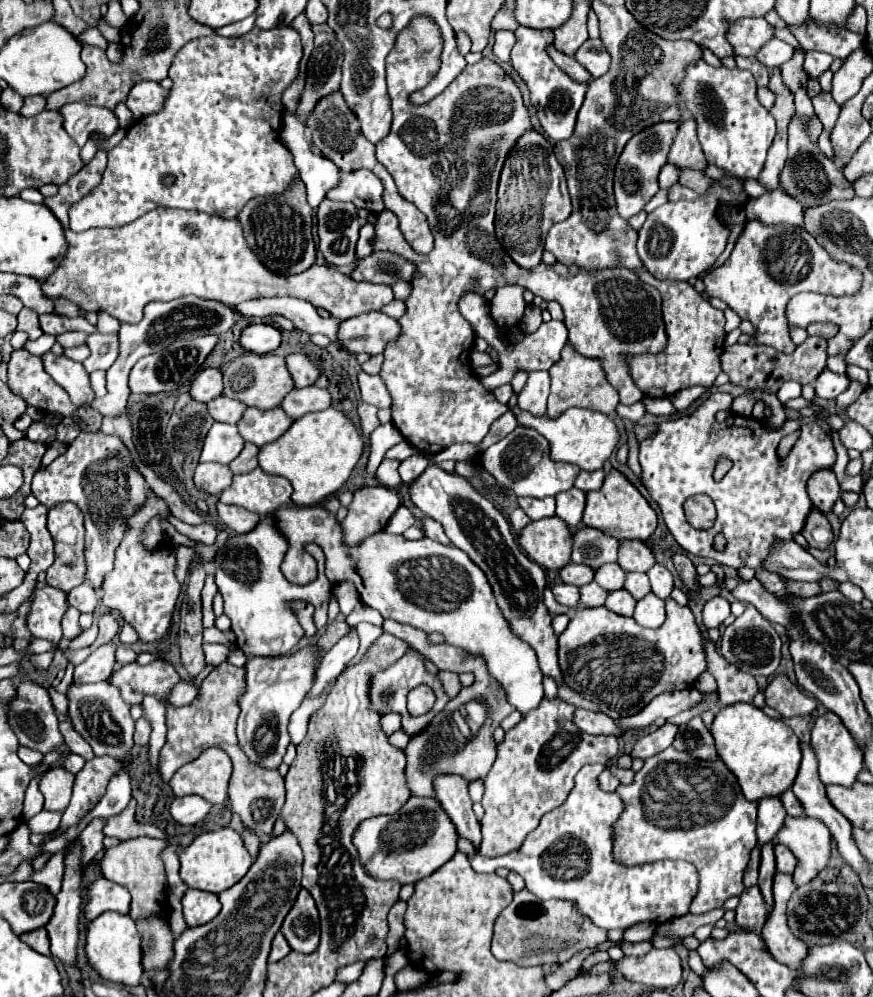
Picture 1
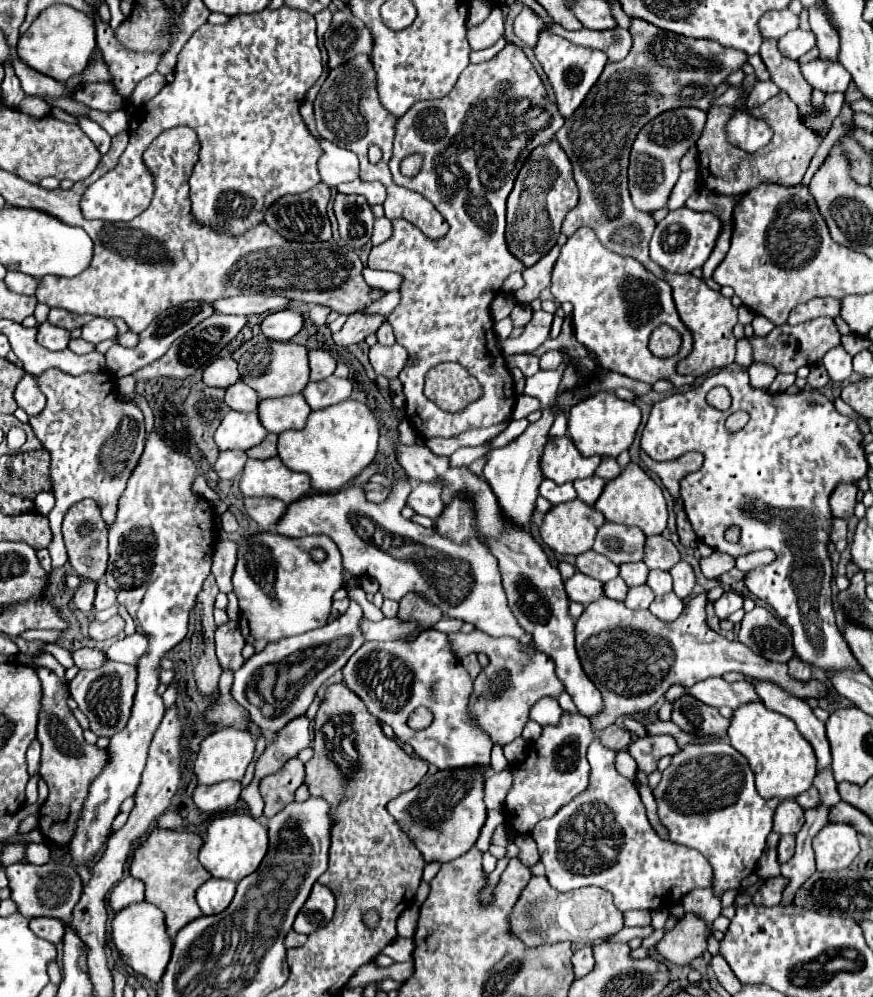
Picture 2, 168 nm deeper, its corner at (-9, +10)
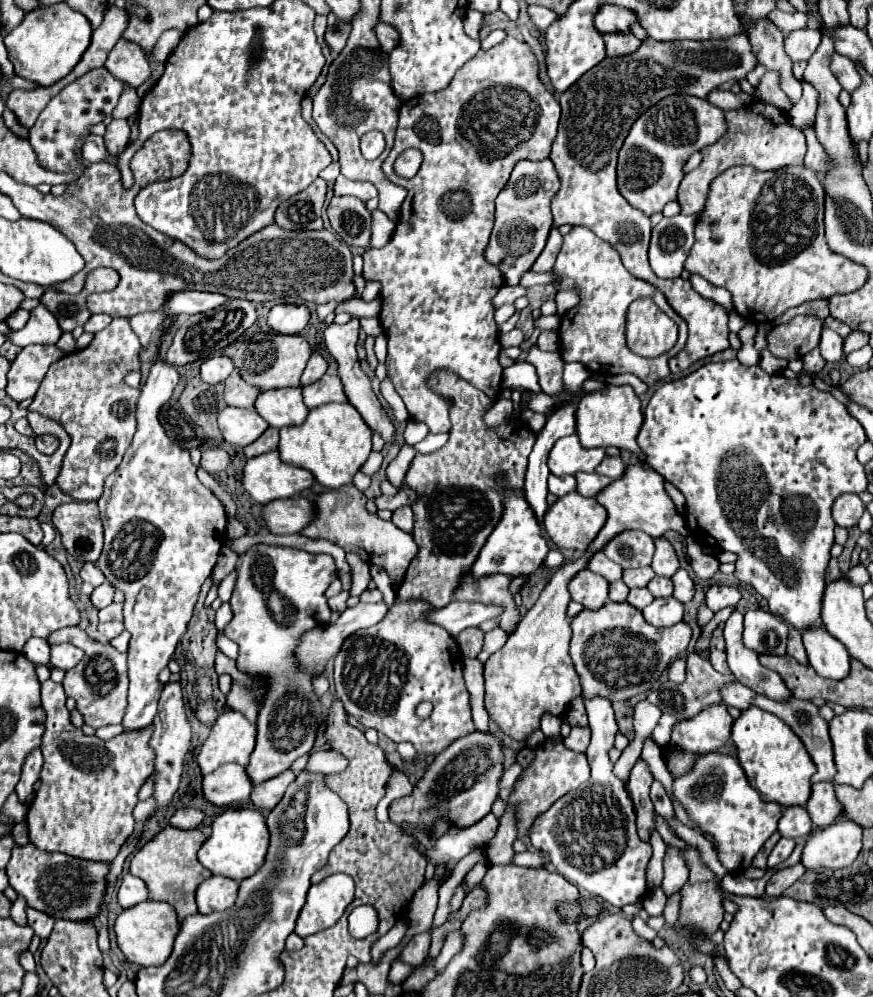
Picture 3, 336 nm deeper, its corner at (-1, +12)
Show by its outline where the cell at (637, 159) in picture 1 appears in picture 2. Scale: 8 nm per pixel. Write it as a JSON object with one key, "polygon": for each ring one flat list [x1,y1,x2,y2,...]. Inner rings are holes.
{"polygon":[[677,108,667,110,647,122,647,126,637,134,633,150,631,150,631,164,629,164,629,192,633,204,643,212,655,212,667,206,671,190,681,174,679,162,689,148,693,148,705,128,707,112,699,108]]}

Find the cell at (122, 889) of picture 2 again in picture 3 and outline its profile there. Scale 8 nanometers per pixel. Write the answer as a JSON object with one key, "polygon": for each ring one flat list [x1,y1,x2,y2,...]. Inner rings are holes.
{"polygon":[[125,874,123,882,121,882,119,890,117,890,119,906,121,908,131,908,131,906,135,906,139,902,145,902,147,898,149,898,147,886,139,878,135,878,133,874]]}

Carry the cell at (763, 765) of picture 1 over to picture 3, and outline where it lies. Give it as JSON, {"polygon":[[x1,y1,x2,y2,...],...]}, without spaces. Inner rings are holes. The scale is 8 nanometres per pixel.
{"polygon":[[747,708,733,722,731,740,741,768,745,770,749,784,759,792,765,802,779,802,781,806,803,806,811,794,811,776,815,764,809,760,805,744,797,740,795,732,777,716,761,710]]}

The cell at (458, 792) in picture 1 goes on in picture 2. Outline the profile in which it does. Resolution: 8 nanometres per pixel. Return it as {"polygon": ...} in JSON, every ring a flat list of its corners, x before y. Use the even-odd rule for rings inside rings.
{"polygon":[[425,630,411,642,365,642,345,664,343,684,363,700,371,716,391,726,395,736,411,744,425,762,437,768,461,768,489,762,493,742,479,730,469,710,473,680,451,652,445,632],[419,706,427,706,435,714,433,724,425,730,407,726,409,714]]}

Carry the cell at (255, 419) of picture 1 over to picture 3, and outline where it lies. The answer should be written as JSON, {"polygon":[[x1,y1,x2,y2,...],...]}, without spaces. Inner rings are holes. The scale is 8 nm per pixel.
{"polygon":[[279,388,261,392,255,402,255,410,273,428,283,428,275,422,291,422,293,426,303,424,309,412,303,404,301,388]]}

